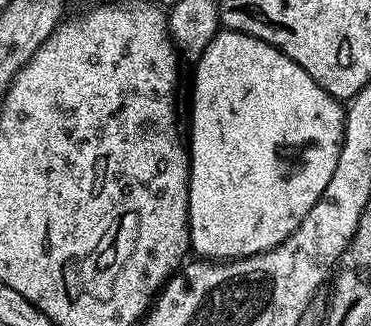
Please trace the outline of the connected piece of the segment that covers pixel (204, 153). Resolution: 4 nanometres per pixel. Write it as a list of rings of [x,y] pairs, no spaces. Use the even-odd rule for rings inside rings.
[[[220,29],[213,36],[209,44],[196,62],[196,84],[192,87],[192,139],[190,135],[190,166],[188,169],[188,230],[190,232],[190,247],[193,252],[197,251],[197,256],[209,257],[214,261],[223,261],[225,259],[244,259],[247,255],[257,255],[262,251],[269,251],[277,247],[282,241],[286,241],[286,237],[290,237],[290,233],[294,233],[294,229],[298,229],[298,225],[302,225],[302,221],[306,217],[306,213],[310,213],[310,209],[318,201],[318,197],[322,197],[322,193],[326,189],[326,185],[330,185],[330,177],[334,177],[334,165],[338,165],[338,153],[344,144],[344,122],[346,120],[346,107],[341,100],[335,99],[330,93],[326,93],[326,89],[322,89],[314,81],[314,77],[310,77],[310,73],[306,73],[306,69],[302,69],[302,65],[298,65],[294,61],[290,61],[290,57],[286,57],[286,53],[282,53],[274,45],[270,45],[266,41],[262,41],[253,35],[247,35],[241,31],[229,31]]]

